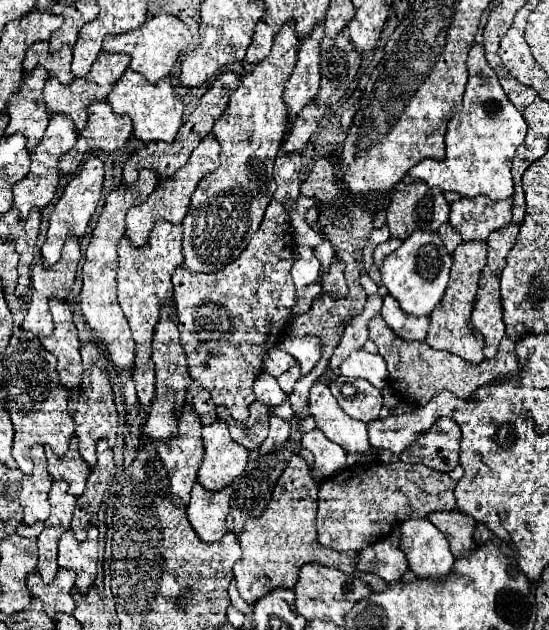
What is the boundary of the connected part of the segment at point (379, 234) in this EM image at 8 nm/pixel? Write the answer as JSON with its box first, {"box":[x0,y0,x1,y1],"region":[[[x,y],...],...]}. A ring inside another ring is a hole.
{"box":[364,225,390,270],"region":[[[386,225],[382,226],[379,229],[374,229],[367,241],[366,248],[364,248],[364,270],[370,268],[372,264],[372,252],[376,248],[376,244],[385,242],[390,238],[390,232]]]}

